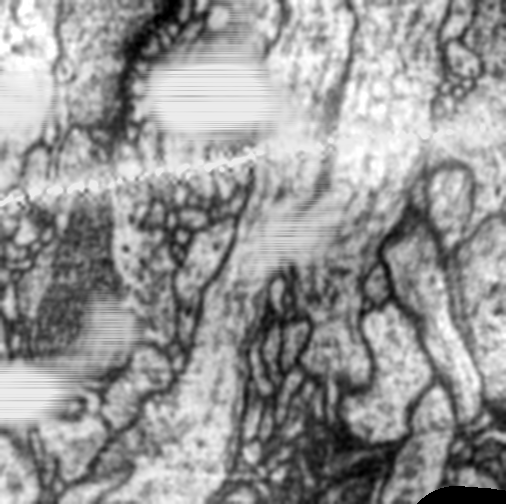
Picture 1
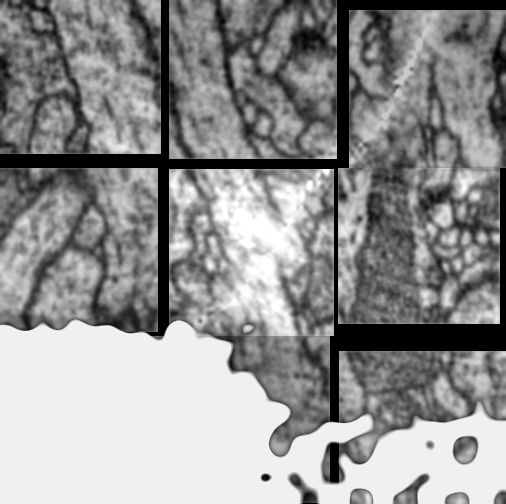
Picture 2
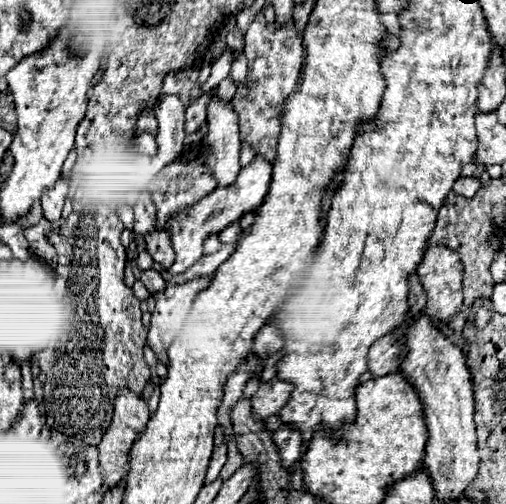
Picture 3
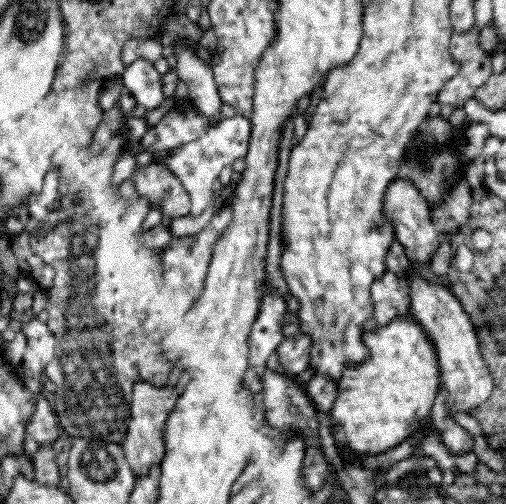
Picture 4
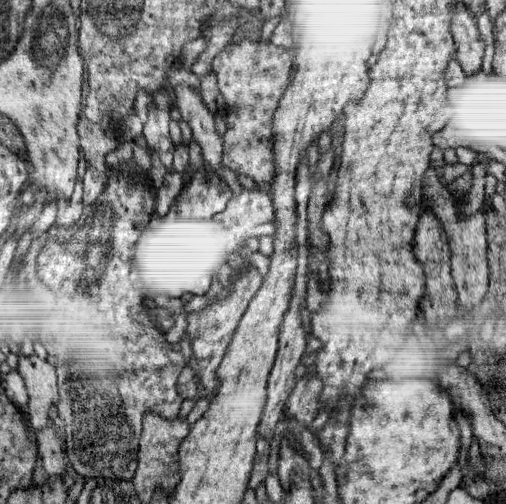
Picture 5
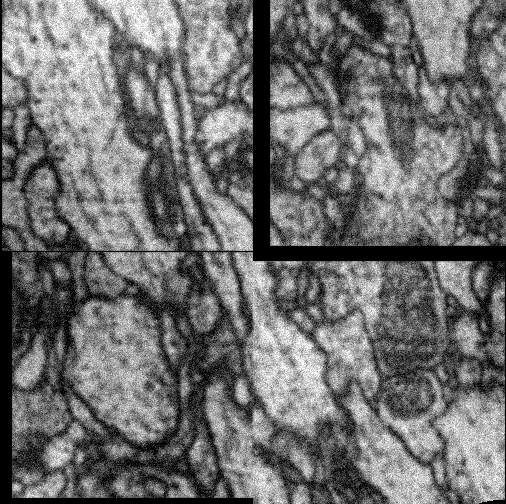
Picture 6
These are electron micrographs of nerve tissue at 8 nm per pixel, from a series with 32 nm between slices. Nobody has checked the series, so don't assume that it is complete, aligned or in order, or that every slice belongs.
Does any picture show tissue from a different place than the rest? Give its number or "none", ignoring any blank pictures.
none

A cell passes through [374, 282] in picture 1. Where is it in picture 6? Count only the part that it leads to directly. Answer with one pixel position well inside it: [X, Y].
[98, 281]

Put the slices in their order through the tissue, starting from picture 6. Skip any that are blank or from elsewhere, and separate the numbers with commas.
6, 5, 4, 3, 2, 1

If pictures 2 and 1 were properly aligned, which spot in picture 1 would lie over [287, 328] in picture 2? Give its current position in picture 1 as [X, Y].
[197, 361]

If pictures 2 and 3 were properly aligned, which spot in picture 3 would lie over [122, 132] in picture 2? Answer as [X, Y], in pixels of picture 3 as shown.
[371, 271]

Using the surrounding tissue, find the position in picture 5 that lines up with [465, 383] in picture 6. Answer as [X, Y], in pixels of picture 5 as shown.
[59, 497]

